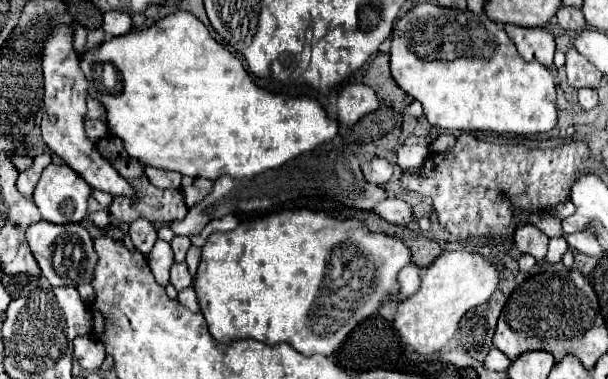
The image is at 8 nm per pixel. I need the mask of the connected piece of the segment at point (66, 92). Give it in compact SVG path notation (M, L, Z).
M57 24L53 26L53 32L45 38L43 54L41 54L41 66L43 66L43 78L45 78L45 114L41 122L43 142L49 146L49 150L59 156L69 168L81 174L81 178L91 186L99 188L103 192L109 192L111 196L133 196L131 186L117 174L117 170L111 166L107 158L103 158L97 152L95 142L89 140L85 132L85 116L87 116L87 82L83 80L83 72L79 66L79 56L73 48L73 24Z

